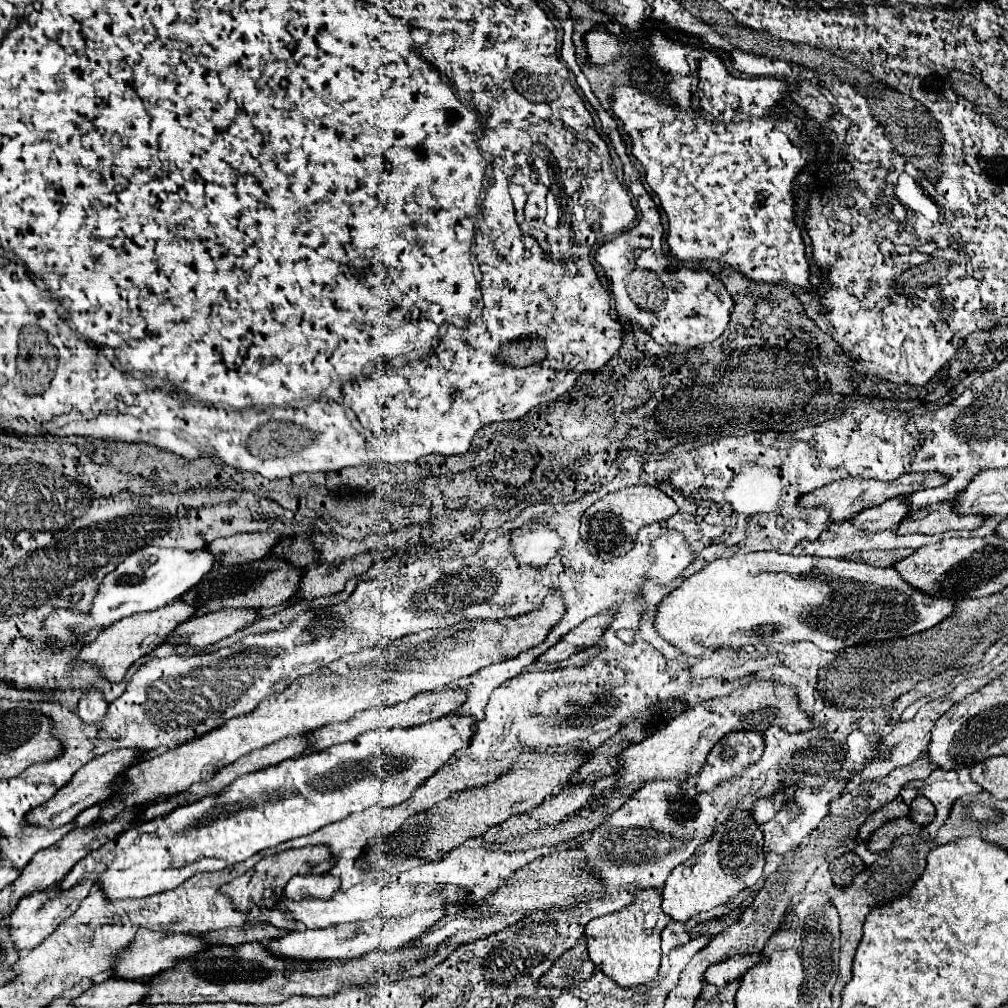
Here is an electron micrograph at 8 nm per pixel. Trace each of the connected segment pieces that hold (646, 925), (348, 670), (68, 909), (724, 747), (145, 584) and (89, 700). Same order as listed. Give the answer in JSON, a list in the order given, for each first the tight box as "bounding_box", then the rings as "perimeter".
[{"bounding_box":[586,888,670,986],"perimeter":[[[646,888],[638,894],[626,908],[594,918],[586,924],[586,948],[590,960],[606,976],[610,976],[620,986],[638,986],[650,982],[658,976],[660,968],[660,932],[670,922],[660,908],[662,896],[656,888]]]},{"bounding_box":[100,594,564,820],"perimeter":[[[550,594],[548,608],[540,606],[538,610],[514,616],[514,620],[478,620],[452,636],[448,636],[448,630],[430,630],[426,636],[406,636],[406,640],[398,640],[398,644],[390,644],[390,648],[366,648],[356,654],[346,654],[340,660],[322,666],[318,672],[302,676],[278,696],[262,700],[248,716],[228,720],[224,726],[198,740],[184,742],[178,748],[130,768],[126,772],[126,784],[122,784],[110,804],[100,810],[100,820],[112,820],[124,808],[144,800],[158,800],[162,794],[172,796],[184,792],[190,784],[212,778],[220,768],[232,764],[240,756],[280,738],[312,732],[332,722],[346,722],[360,710],[394,706],[420,692],[430,692],[462,676],[470,676],[484,666],[516,658],[520,652],[542,644],[548,632],[562,620],[564,612],[564,600],[558,594]]]},{"bounding_box":[10,882,92,950],"perimeter":[[[82,882],[78,884],[78,888],[70,888],[70,892],[58,892],[58,896],[54,896],[54,890],[42,890],[42,892],[32,892],[30,896],[22,898],[16,906],[16,910],[10,916],[10,938],[14,942],[16,950],[32,950],[38,944],[42,944],[54,930],[56,926],[66,920],[68,916],[72,916],[78,908],[78,904],[88,896],[92,884],[90,882]]]},{"bounding_box":[698,732,764,792],"perimeter":[[[730,732],[712,750],[698,774],[698,792],[710,792],[724,780],[734,780],[764,752],[764,736],[758,732]]]},{"bounding_box":[44,546,216,646],"perimeter":[[[146,546],[138,552],[132,552],[124,558],[124,562],[118,564],[114,572],[110,572],[104,582],[100,584],[100,592],[94,598],[90,614],[78,614],[72,610],[56,608],[44,622],[50,636],[56,638],[54,646],[64,646],[74,640],[74,636],[88,634],[96,628],[108,628],[116,624],[122,618],[128,618],[138,612],[150,612],[156,608],[162,608],[174,600],[178,600],[182,594],[186,594],[190,588],[194,588],[216,564],[216,558],[208,550],[182,550],[182,548],[156,548]]]},{"bounding_box":[78,688,106,722],"perimeter":[[[90,688],[78,702],[78,716],[84,720],[84,722],[96,722],[96,720],[102,720],[102,716],[106,714],[106,700],[104,700],[104,694],[98,690],[98,688]]]}]

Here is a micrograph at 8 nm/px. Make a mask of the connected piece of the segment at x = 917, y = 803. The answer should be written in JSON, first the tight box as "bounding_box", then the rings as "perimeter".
{"bounding_box":[908,796,934,824],"perimeter":[[[916,796],[910,804],[910,812],[908,812],[908,818],[918,822],[918,824],[928,824],[934,820],[934,806],[930,804],[930,800],[926,800],[924,796]]]}

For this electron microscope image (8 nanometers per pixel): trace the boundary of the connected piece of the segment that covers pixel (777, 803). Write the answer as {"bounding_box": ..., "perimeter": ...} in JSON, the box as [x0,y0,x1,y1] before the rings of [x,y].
{"bounding_box":[754,790,784,824],"perimeter":[[[784,790],[782,792],[776,792],[774,796],[766,796],[766,800],[756,800],[754,804],[754,818],[758,824],[764,824],[768,822],[784,804]]]}

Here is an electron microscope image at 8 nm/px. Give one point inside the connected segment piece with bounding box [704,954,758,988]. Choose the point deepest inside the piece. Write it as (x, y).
(718, 975)

